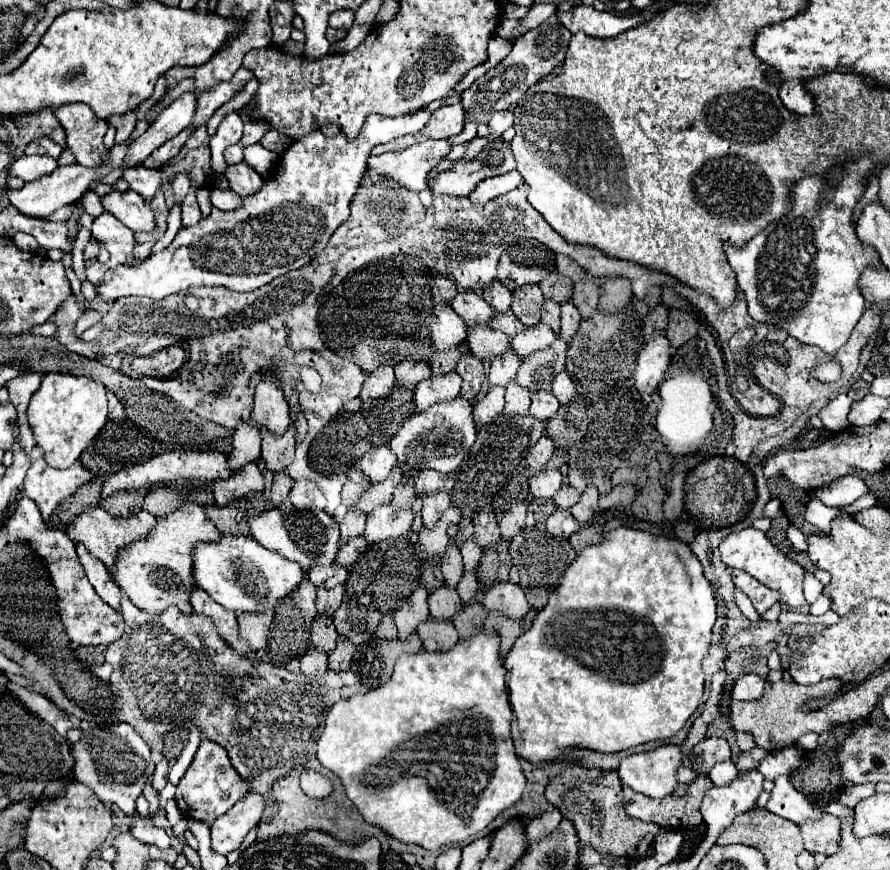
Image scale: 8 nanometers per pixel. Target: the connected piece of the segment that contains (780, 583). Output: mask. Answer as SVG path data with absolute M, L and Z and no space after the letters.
M745 528L739 532L729 534L727 538L721 540L719 544L721 560L731 566L731 568L741 568L759 582L763 582L769 588L775 588L781 592L781 604L785 604L791 610L799 610L805 604L803 596L803 566L797 562L789 560L783 552L779 552L771 540L765 536L765 532L755 530L755 528Z

